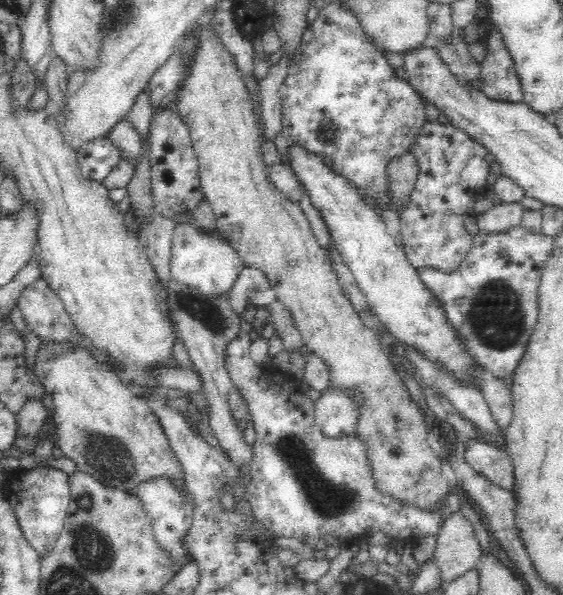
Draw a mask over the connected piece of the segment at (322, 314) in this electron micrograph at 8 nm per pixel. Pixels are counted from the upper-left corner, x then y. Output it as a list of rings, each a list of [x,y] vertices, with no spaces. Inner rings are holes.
[[[210,22],[200,31],[200,50],[192,63],[192,74],[183,83],[174,108],[189,127],[192,147],[198,158],[200,187],[216,216],[215,231],[238,252],[246,266],[265,273],[276,299],[291,313],[305,346],[327,365],[330,388],[354,397],[358,410],[354,436],[365,446],[371,477],[378,493],[393,498],[403,506],[411,505],[427,513],[440,512],[443,506],[447,506],[447,493],[455,487],[446,472],[441,470],[442,460],[435,456],[428,444],[424,414],[411,400],[397,367],[391,363],[387,352],[381,349],[375,332],[363,325],[356,307],[351,306],[352,302],[343,294],[327,249],[317,242],[300,204],[285,197],[269,178],[260,145],[261,125],[256,102],[249,95],[234,56],[222,45]]]

